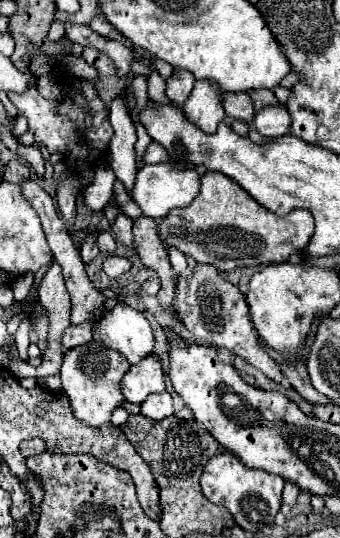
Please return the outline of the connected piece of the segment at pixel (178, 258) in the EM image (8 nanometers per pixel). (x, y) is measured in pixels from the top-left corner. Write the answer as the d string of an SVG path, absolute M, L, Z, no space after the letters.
M169 248L167 252L169 260L175 271L174 284L176 284L180 274L188 267L188 264L184 254L182 254L179 250L176 250L176 248Z

